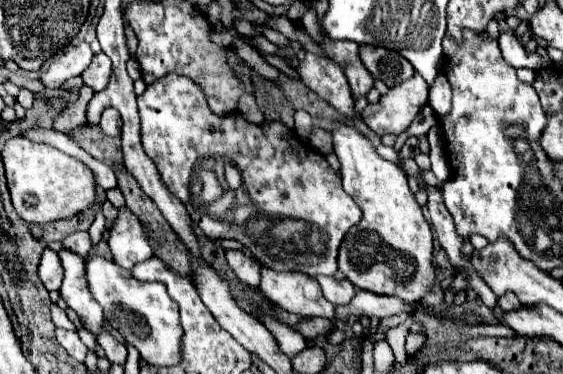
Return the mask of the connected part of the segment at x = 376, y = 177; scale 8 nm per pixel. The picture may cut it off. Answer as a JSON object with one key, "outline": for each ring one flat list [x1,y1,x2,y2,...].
{"outline":[[334,122,334,154,340,160,344,190,362,208,362,220,348,230,340,244,338,266,362,290,396,296,406,302,420,300,432,288,432,228,408,188,400,166,378,156,374,144,352,122]]}

